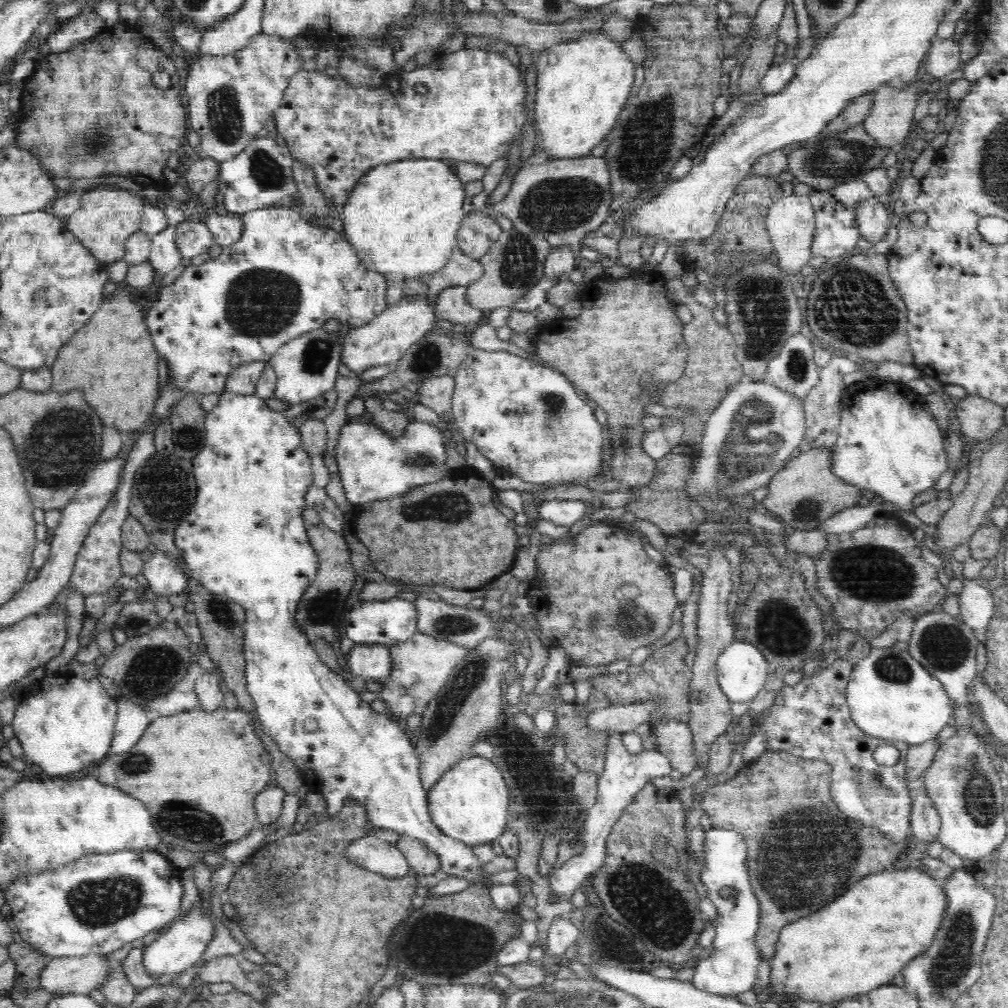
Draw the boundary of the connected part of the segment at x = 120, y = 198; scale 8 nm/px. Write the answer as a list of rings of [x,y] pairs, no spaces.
[[[98,188],[86,192],[80,206],[66,218],[67,229],[80,240],[85,249],[104,265],[123,259],[127,238],[141,230],[144,200],[142,194],[120,188]]]

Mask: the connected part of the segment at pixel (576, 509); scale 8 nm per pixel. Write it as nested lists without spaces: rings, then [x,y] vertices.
[[[551,499],[536,504],[538,517],[550,520],[558,526],[571,527],[581,520],[592,507],[589,504],[580,504],[570,500]]]

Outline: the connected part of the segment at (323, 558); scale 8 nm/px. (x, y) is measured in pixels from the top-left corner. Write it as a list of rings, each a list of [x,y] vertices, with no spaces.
[[[320,523],[310,527],[307,535],[312,548],[315,550],[319,565],[316,576],[312,579],[311,586],[304,592],[299,601],[298,610],[295,614],[295,622],[302,627],[303,633],[311,641],[323,638],[328,644],[334,644],[334,640],[343,636],[343,619],[347,610],[338,610],[346,606],[346,598],[352,598],[352,586],[355,584],[356,573],[350,564],[350,552],[342,536],[334,534],[326,525]]]

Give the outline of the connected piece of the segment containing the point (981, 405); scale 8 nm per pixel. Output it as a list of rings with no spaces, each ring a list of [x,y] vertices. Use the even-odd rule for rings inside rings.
[[[967,395],[953,409],[969,445],[992,438],[1004,424],[1003,406],[981,396]]]

